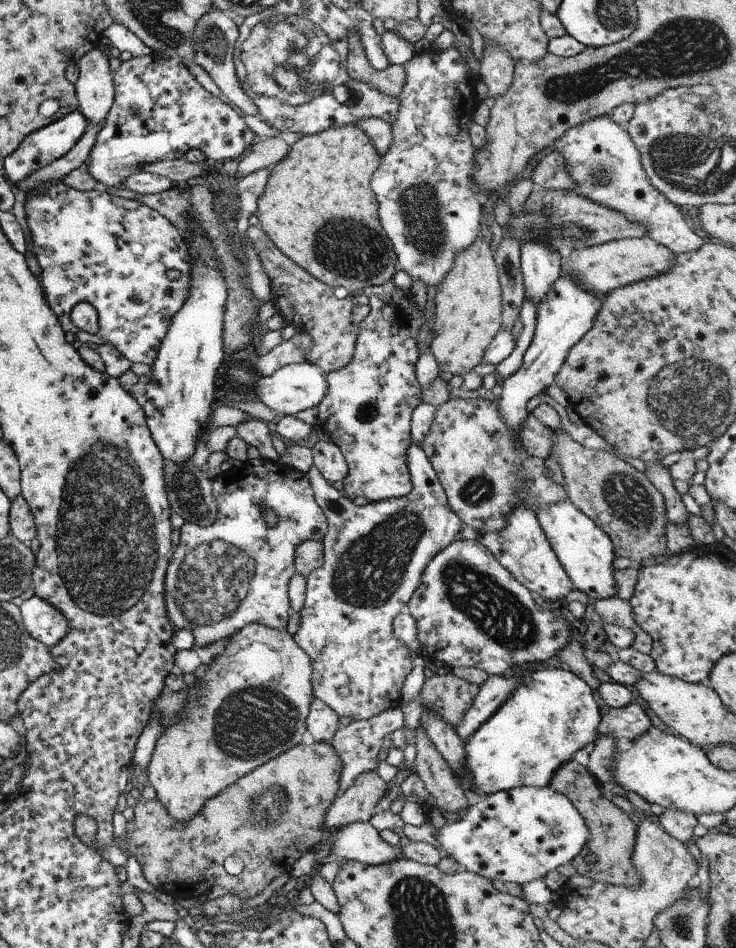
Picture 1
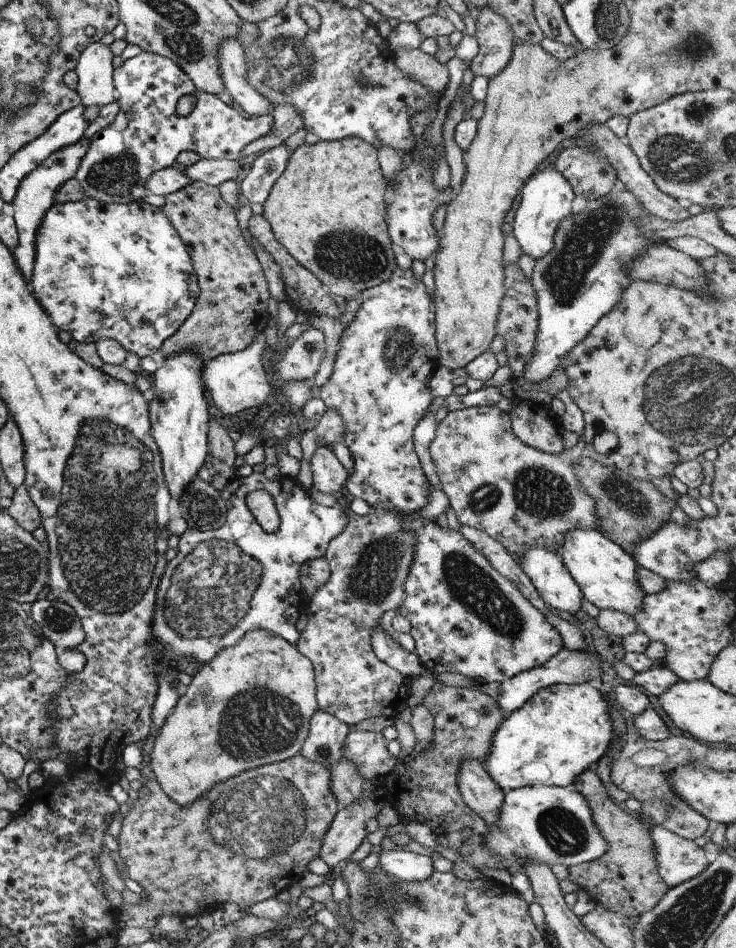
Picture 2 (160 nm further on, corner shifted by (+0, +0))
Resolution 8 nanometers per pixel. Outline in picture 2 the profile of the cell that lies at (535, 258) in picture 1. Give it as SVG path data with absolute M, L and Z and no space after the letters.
M547 164L543 170L531 174L521 188L519 197L519 205L510 224L513 238L523 254L539 262L539 258L545 258L547 252L553 248L553 234L559 222L571 214L571 201L574 195L563 176L555 170L555 166Z

